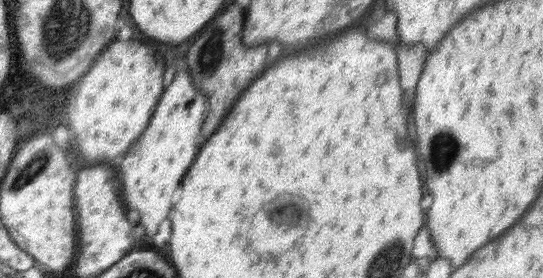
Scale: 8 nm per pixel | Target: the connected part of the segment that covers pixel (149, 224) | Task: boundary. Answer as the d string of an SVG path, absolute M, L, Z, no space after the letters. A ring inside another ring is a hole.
M179 68L171 83L164 89L153 116L149 120L149 125L141 133L141 136L133 142L133 145L129 147L125 158L118 166L118 170L121 171L124 177L123 190L120 191L120 194L124 200L125 208L128 211L135 209L141 214L143 222L139 222L138 228L145 232L145 238L154 236L155 232L157 232L157 226L161 224L161 220L165 220L169 210L173 208L182 178L193 164L199 151L197 140L208 112L209 97L198 92L198 88L191 81L186 68Z

